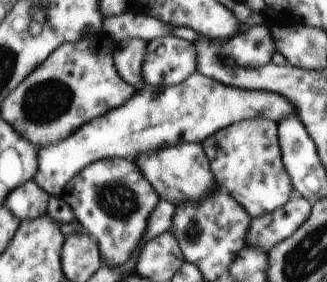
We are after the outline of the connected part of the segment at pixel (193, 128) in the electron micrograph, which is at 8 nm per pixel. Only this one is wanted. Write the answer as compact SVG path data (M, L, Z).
M194 72L182 83L173 86L152 87L152 85L144 84L122 107L109 111L98 119L92 119L90 123L82 125L76 133L72 133L68 139L62 139L60 143L50 143L50 145L39 147L39 171L33 180L44 191L47 191L50 197L60 196L66 189L67 183L86 165L90 165L94 161L112 158L136 161L140 155L156 153L160 149L174 147L178 143L202 143L216 131L222 127L228 127L234 121L252 119L252 117L268 117L272 121L278 121L280 115L288 115L288 113L292 113L292 109L296 109L296 107L290 105L290 101L286 97L282 97L280 93L250 91L227 86L198 72Z

